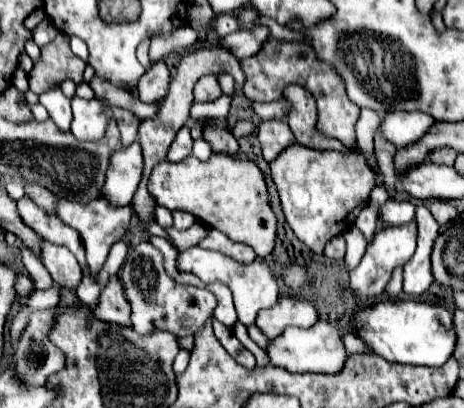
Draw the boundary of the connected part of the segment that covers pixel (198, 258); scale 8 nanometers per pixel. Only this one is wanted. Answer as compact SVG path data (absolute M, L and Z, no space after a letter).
M195 246L195 248L189 248L189 250L179 254L179 268L197 274L205 282L215 282L217 280L217 282L227 284L229 290L233 292L233 302L235 302L237 318L245 326L255 322L255 316L257 316L259 310L271 308L279 300L279 282L273 276L271 268L261 258L255 258L251 264L243 264L243 262L233 260L227 254L221 254L221 252L215 252L215 250L203 250L203 248Z

